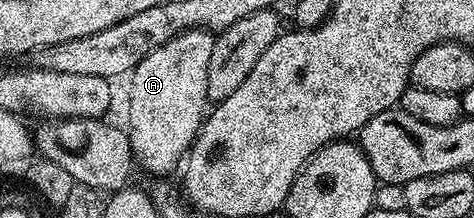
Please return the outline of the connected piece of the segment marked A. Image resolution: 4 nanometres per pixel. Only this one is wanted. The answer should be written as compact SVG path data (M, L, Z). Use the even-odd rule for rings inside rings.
M160 46L130 71L112 75L107 81L110 90L109 108L116 109L118 105L126 107L126 132L130 138L133 158L139 166L141 164L152 173L162 173L176 159L181 160L191 148L202 124L202 109L196 104L200 97L190 95L186 99L180 99L180 95L176 95L178 79L170 71L170 67L176 67L176 63L170 53L172 47L166 51Z

